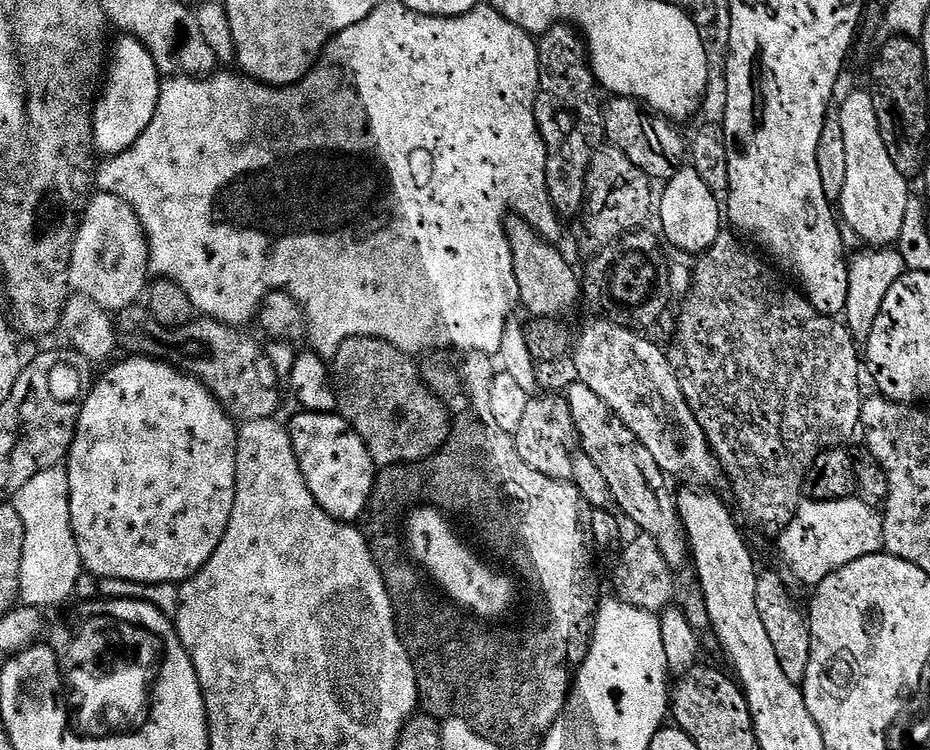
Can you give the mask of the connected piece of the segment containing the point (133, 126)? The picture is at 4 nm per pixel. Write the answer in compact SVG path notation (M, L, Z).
M127 34L119 37L120 45L111 49L106 65L106 75L98 92L98 99L92 110L91 147L101 152L101 157L111 158L122 154L150 126L154 110L158 106L162 77L154 58L141 40Z

